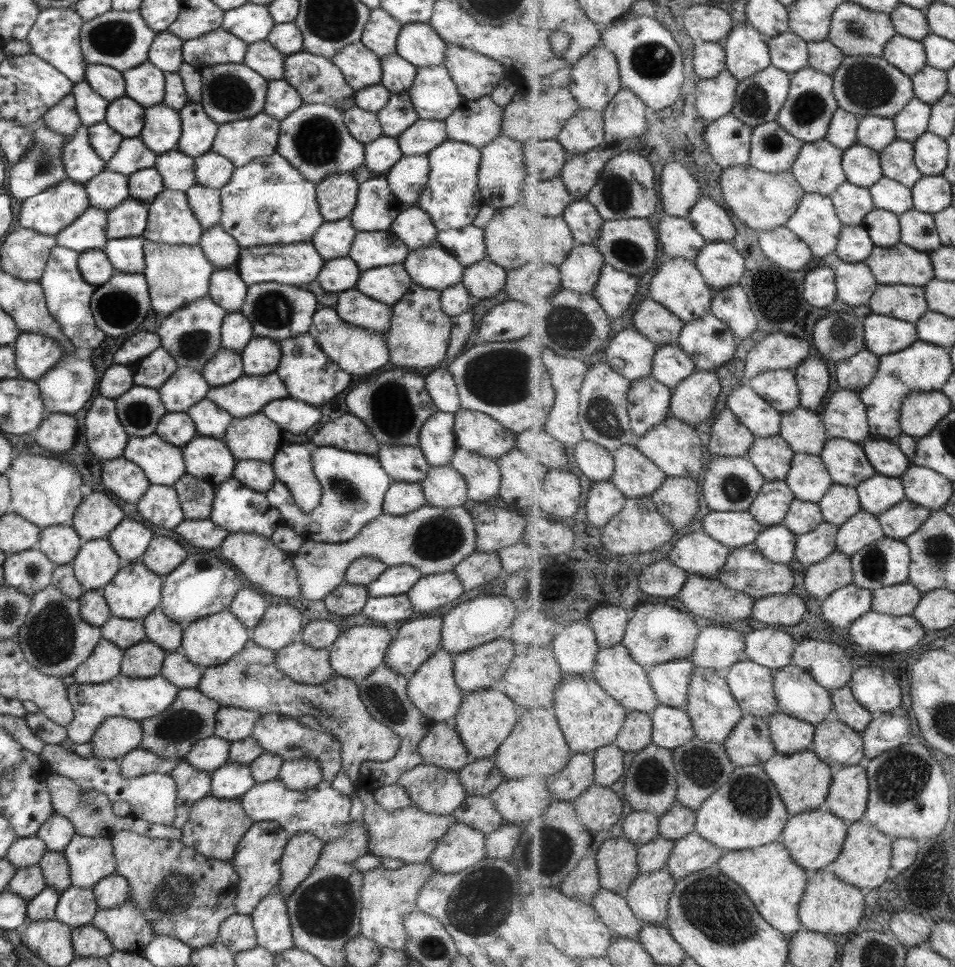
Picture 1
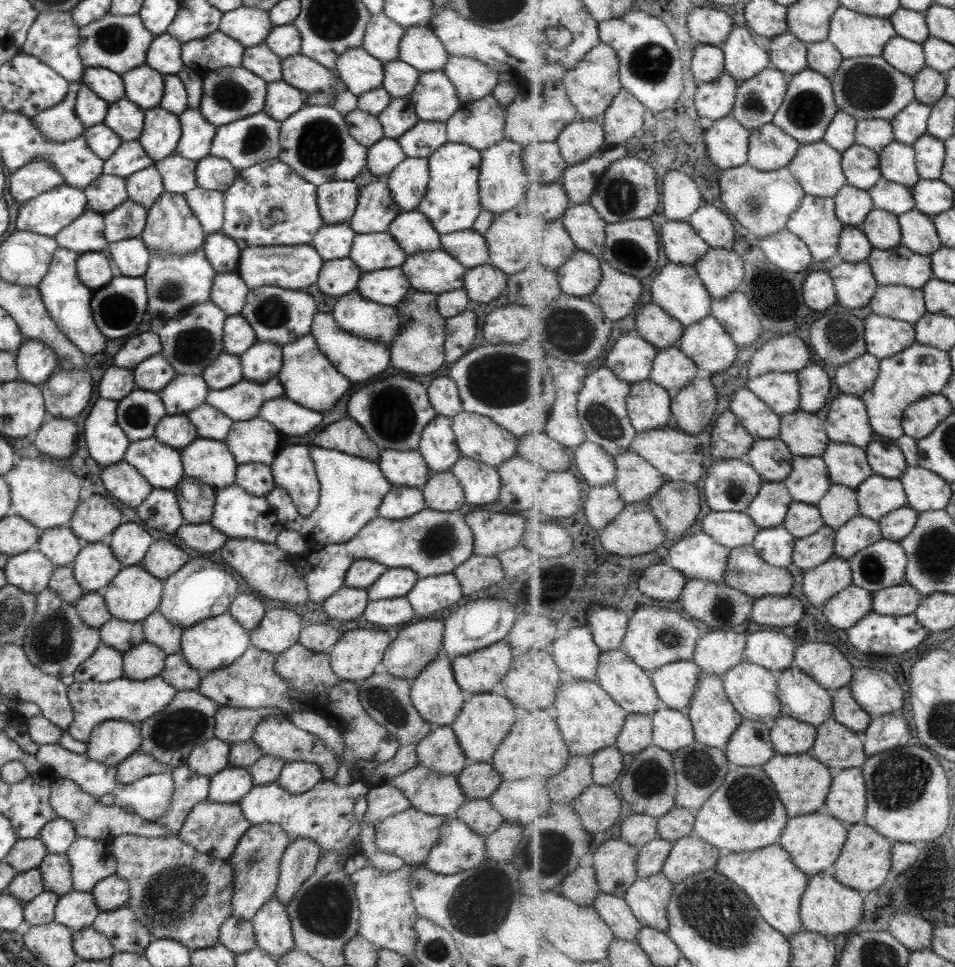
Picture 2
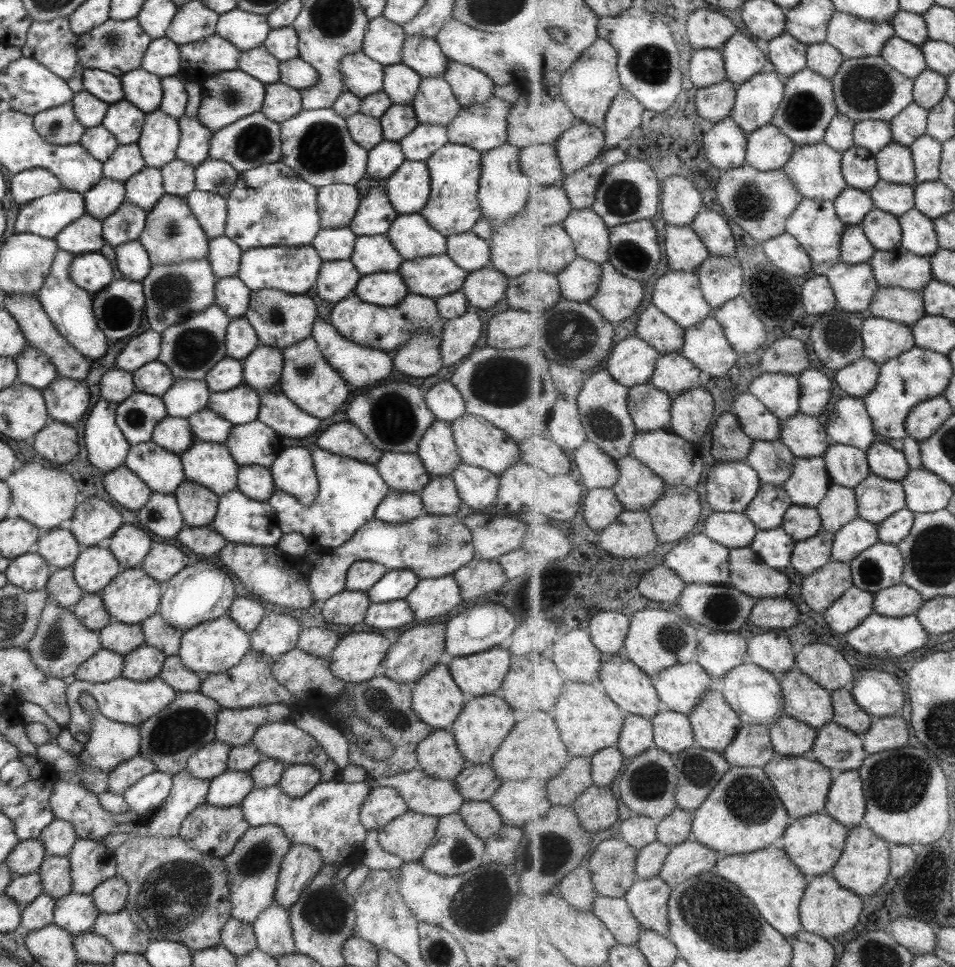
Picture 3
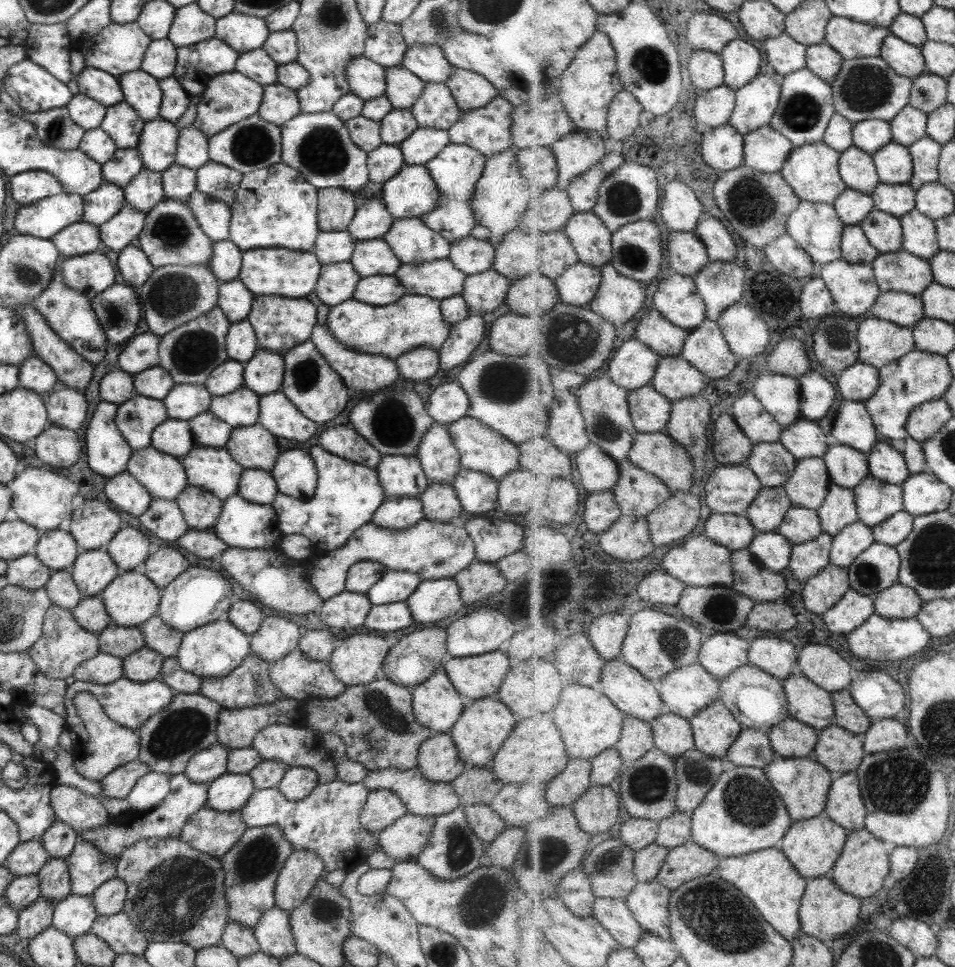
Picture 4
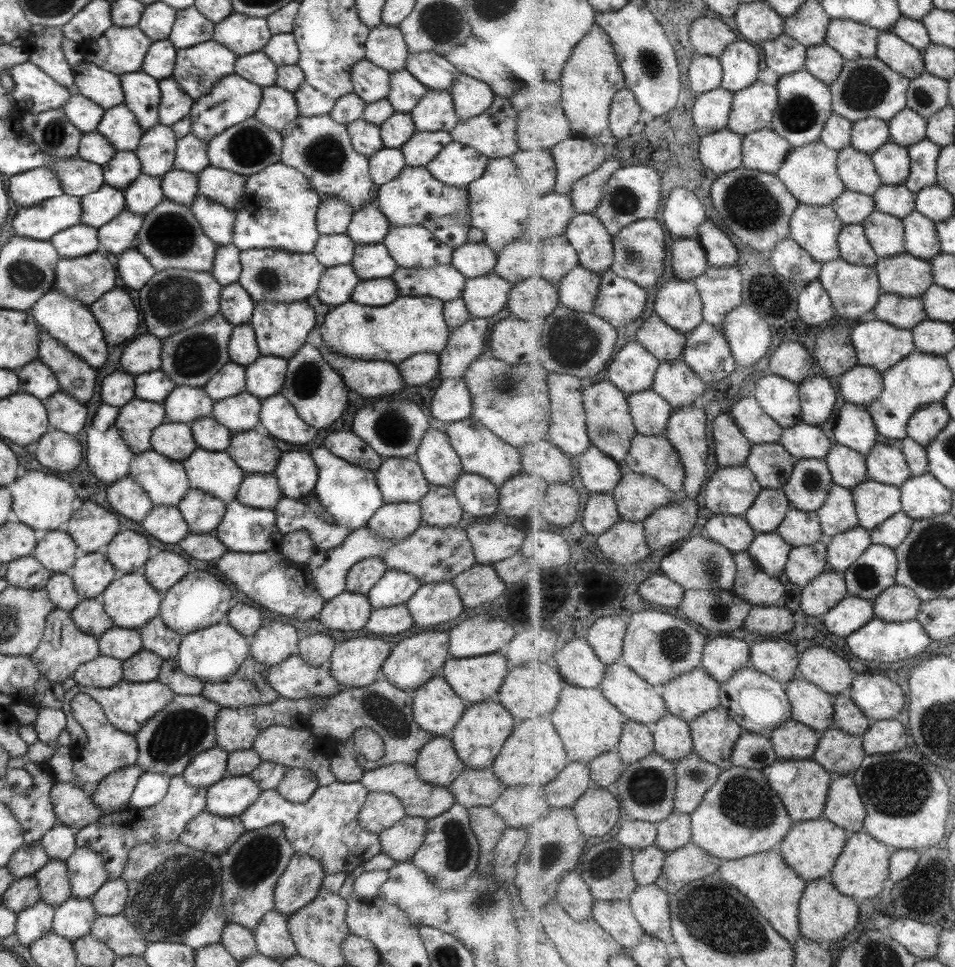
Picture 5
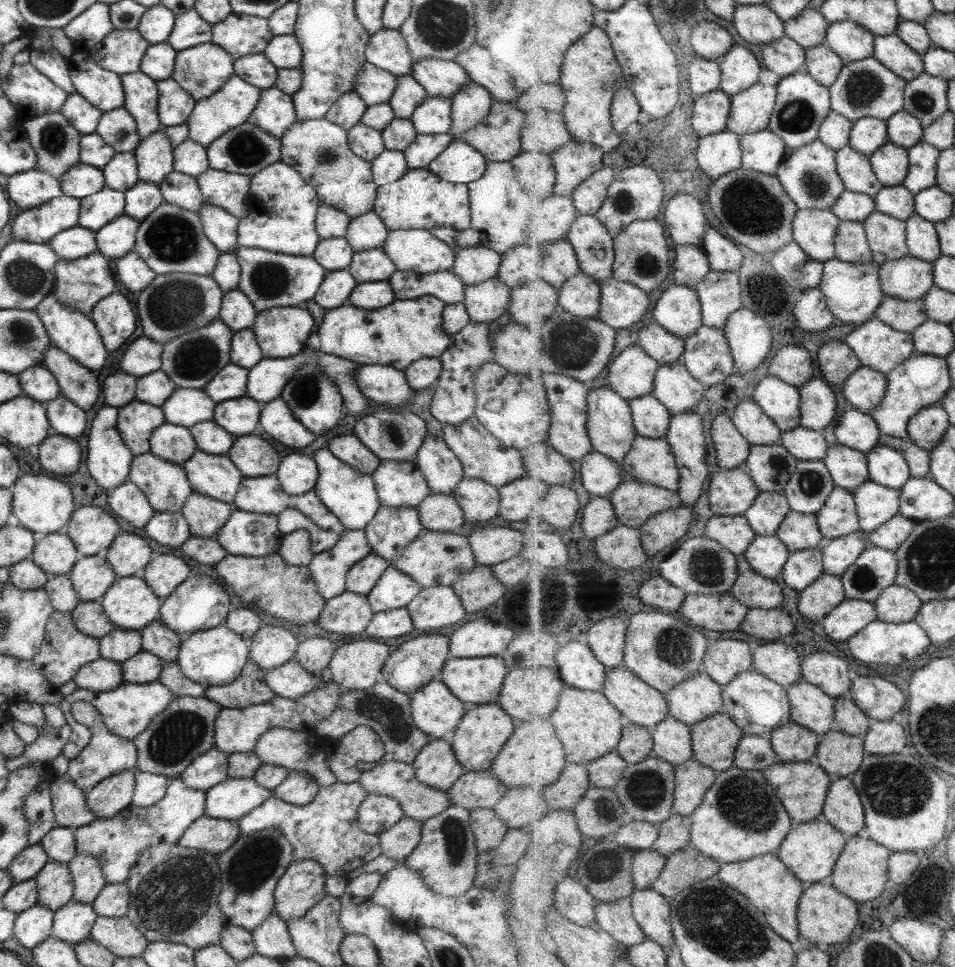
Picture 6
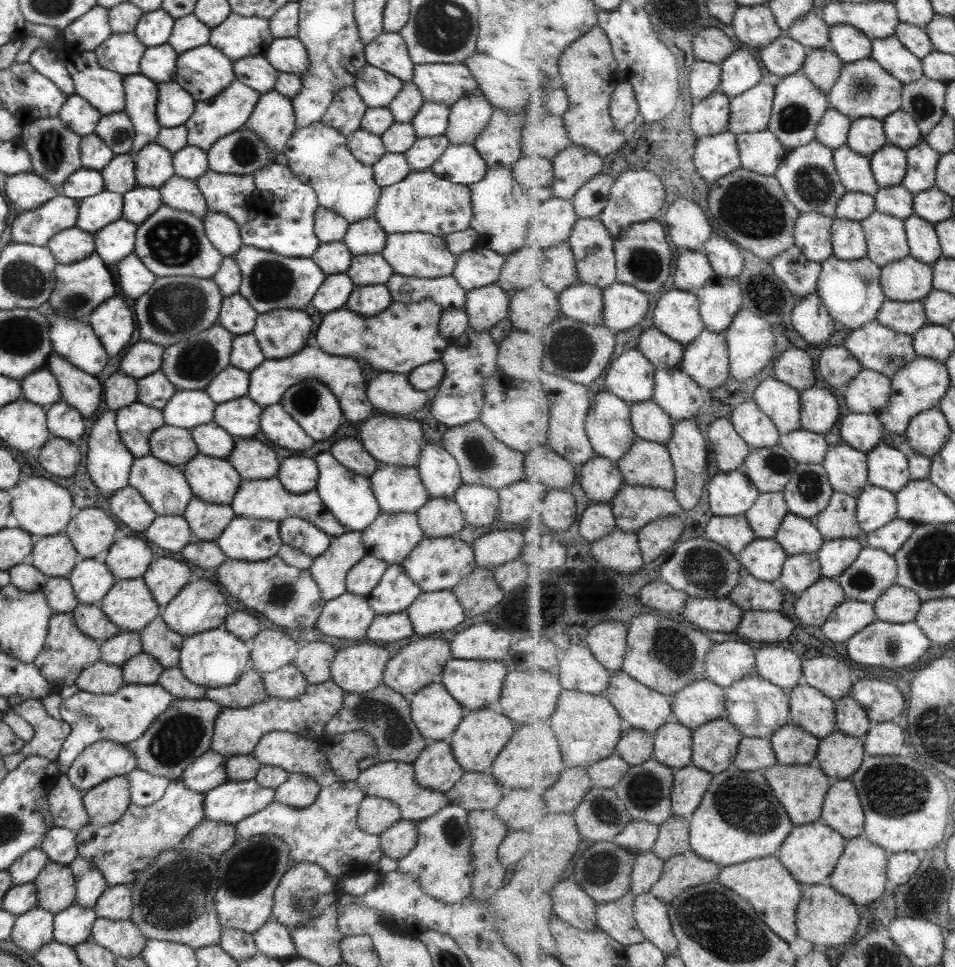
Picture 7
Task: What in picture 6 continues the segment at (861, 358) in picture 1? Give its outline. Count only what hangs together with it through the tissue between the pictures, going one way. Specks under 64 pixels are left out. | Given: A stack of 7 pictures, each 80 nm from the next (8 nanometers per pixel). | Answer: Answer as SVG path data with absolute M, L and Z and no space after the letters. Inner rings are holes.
M861 366L844 382L842 392L848 405L869 413L884 401L887 385L886 374Z

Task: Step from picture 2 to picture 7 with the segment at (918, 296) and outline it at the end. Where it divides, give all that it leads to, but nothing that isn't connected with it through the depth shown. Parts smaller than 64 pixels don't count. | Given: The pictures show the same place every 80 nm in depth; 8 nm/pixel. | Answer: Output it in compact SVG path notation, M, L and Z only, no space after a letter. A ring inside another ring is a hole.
M888 298L876 320L883 326L913 336L930 322L924 301L899 302Z

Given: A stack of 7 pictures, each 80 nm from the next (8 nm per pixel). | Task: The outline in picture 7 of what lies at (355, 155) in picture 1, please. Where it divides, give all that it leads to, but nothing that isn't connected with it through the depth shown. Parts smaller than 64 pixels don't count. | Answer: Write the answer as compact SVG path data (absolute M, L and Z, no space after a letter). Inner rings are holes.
M318 121L294 130L282 154L299 182L315 192L318 205L342 216L348 224L374 216L381 189L372 180L372 168L353 158L345 136Z

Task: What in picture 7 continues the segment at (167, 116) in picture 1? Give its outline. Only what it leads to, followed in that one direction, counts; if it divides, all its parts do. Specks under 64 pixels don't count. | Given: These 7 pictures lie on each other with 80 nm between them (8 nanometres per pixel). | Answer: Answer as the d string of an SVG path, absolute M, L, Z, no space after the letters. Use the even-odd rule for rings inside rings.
M156 142L146 144L131 157L137 187L158 189L174 176L172 154Z

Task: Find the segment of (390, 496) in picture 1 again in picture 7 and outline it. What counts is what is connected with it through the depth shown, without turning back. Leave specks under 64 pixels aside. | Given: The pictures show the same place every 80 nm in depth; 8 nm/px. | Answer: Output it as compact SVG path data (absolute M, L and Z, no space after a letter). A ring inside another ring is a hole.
M380 512L373 523L366 526L361 532L361 543L365 548L365 555L377 558L389 565L401 565L407 558L407 554L421 543L425 538L417 523L416 513L398 512L397 514L387 514Z

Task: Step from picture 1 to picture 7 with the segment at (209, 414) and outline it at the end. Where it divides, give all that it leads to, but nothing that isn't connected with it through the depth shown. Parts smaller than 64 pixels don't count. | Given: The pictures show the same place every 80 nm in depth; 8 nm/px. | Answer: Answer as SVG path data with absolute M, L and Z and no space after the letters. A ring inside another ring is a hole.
M213 421L188 429L199 454L226 459L234 447L234 439Z

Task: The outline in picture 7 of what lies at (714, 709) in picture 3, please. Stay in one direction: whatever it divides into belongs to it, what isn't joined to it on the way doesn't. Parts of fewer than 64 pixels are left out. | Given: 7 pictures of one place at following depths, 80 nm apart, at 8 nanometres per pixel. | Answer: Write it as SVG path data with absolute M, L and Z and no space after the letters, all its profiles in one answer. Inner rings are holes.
M727 716L701 725L694 730L692 764L717 775L736 761L745 736Z

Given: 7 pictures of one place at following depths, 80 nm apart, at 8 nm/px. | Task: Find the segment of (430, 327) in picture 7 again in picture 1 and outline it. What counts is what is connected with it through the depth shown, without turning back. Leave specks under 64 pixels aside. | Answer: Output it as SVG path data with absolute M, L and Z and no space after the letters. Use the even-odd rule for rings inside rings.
M357 289L345 290L337 294L335 312L345 324L369 333L379 333L385 337L389 331L391 307L367 298Z

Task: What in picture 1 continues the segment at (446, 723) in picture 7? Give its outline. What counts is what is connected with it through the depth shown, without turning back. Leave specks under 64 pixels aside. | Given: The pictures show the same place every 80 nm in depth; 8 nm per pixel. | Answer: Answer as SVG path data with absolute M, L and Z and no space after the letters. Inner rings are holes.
M439 648L419 666L410 678L407 678L405 688L408 699L423 716L431 719L433 723L450 722L463 699L463 691L455 685L453 680L452 657L452 654Z

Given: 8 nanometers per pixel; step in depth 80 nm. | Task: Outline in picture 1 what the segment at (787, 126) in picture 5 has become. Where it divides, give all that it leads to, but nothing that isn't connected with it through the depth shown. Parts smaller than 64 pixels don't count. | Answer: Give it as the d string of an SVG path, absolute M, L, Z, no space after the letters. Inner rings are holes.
M806 67L792 75L790 95L777 122L805 143L820 141L828 136L829 127L838 109L840 106L834 94L834 76Z

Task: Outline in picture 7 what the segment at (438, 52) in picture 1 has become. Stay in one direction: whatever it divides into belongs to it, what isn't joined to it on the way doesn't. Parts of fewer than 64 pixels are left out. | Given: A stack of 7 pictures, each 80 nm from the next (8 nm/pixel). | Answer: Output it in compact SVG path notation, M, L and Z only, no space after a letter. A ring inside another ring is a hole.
M463 63L417 64L413 66L413 75L410 82L417 87L417 91L421 93L424 102L439 102L447 108L451 107L456 100L478 92L477 84Z

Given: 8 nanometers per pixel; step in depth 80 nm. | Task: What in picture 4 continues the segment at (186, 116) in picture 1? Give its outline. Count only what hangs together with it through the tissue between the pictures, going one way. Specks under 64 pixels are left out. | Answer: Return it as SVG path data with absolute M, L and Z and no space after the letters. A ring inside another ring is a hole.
M192 124L178 132L174 164L191 170L201 168L208 161L208 139Z

